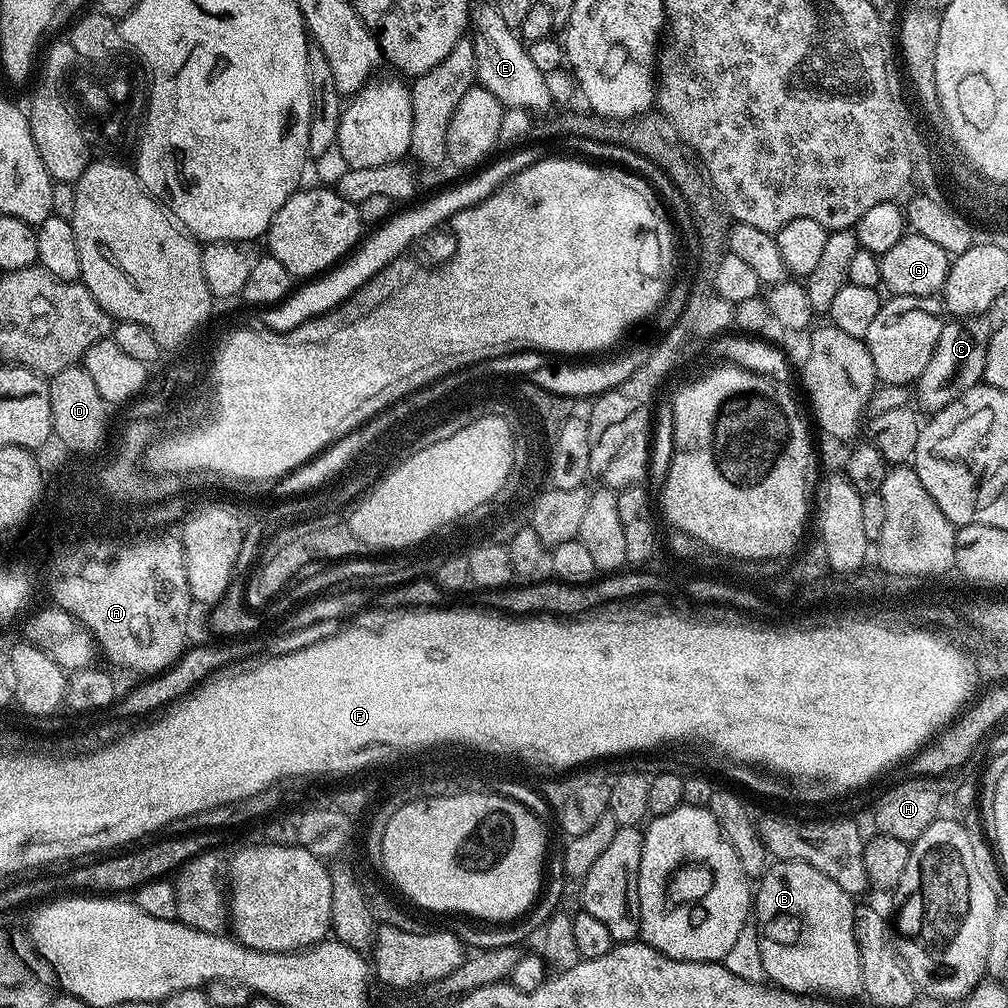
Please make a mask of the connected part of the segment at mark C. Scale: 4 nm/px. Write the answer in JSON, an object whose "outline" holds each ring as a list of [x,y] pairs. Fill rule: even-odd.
{"outline":[[[952,318],[949,319],[942,326],[942,334],[938,334],[938,346],[934,346],[934,354],[930,354],[930,362],[926,362],[926,370],[922,370],[922,374],[917,380],[914,382],[914,400],[917,405],[921,409],[925,408],[925,413],[931,414],[937,412],[938,410],[942,410],[945,406],[947,406],[950,402],[954,402],[958,397],[961,396],[962,393],[967,390],[967,388],[974,388],[977,384],[981,383],[984,378],[984,371],[986,370],[986,354],[988,353],[988,338],[990,335],[990,325],[987,319],[984,318]]]}

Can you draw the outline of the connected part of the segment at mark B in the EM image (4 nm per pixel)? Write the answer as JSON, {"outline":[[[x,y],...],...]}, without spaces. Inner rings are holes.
{"outline":[[[794,860],[769,863],[754,888],[754,919],[760,931],[762,966],[766,966],[767,979],[775,987],[797,994],[833,992],[836,996],[859,997],[862,993],[862,966],[854,934],[853,907],[853,897],[814,866]]]}

